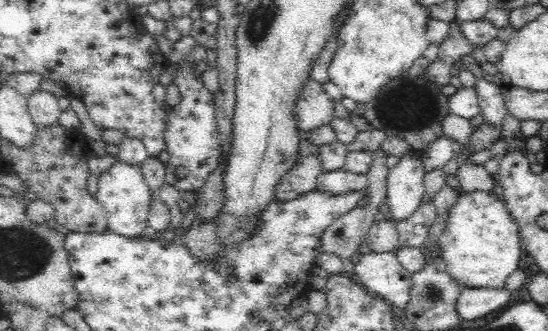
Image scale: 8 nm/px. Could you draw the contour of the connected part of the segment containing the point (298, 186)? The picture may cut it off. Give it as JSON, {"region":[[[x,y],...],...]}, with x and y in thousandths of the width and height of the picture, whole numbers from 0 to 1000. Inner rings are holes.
{"region":[[[549,459],[540,474],[540,492],[511,535],[511,547],[500,565],[500,601],[507,607],[529,607],[540,601],[577,565],[580,529],[589,505],[578,468]]]}

